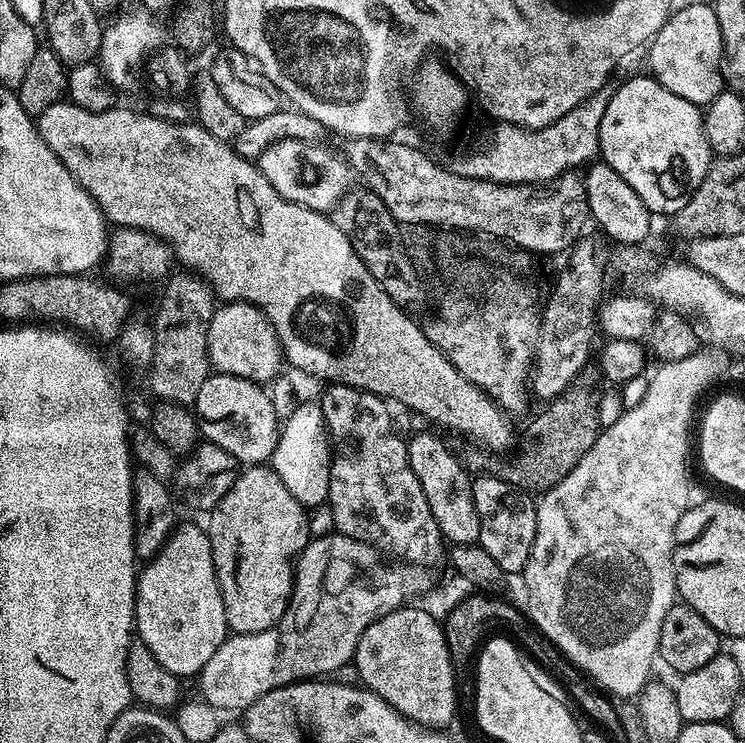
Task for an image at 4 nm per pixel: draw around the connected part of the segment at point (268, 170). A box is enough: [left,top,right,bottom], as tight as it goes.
[258,139,354,214]

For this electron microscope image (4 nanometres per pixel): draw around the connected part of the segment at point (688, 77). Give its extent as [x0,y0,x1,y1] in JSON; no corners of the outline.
[647,3,725,106]

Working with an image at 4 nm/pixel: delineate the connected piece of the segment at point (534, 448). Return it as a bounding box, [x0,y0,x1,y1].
[459,364,604,494]

